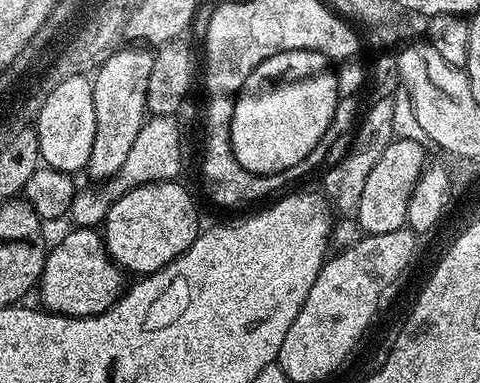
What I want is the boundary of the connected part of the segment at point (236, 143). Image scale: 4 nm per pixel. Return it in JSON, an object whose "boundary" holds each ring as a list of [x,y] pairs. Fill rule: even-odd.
{"boundary":[[[292,50],[260,62],[234,101],[230,145],[236,162],[261,176],[288,170],[320,142],[333,121],[339,97],[335,69],[318,52]]]}

